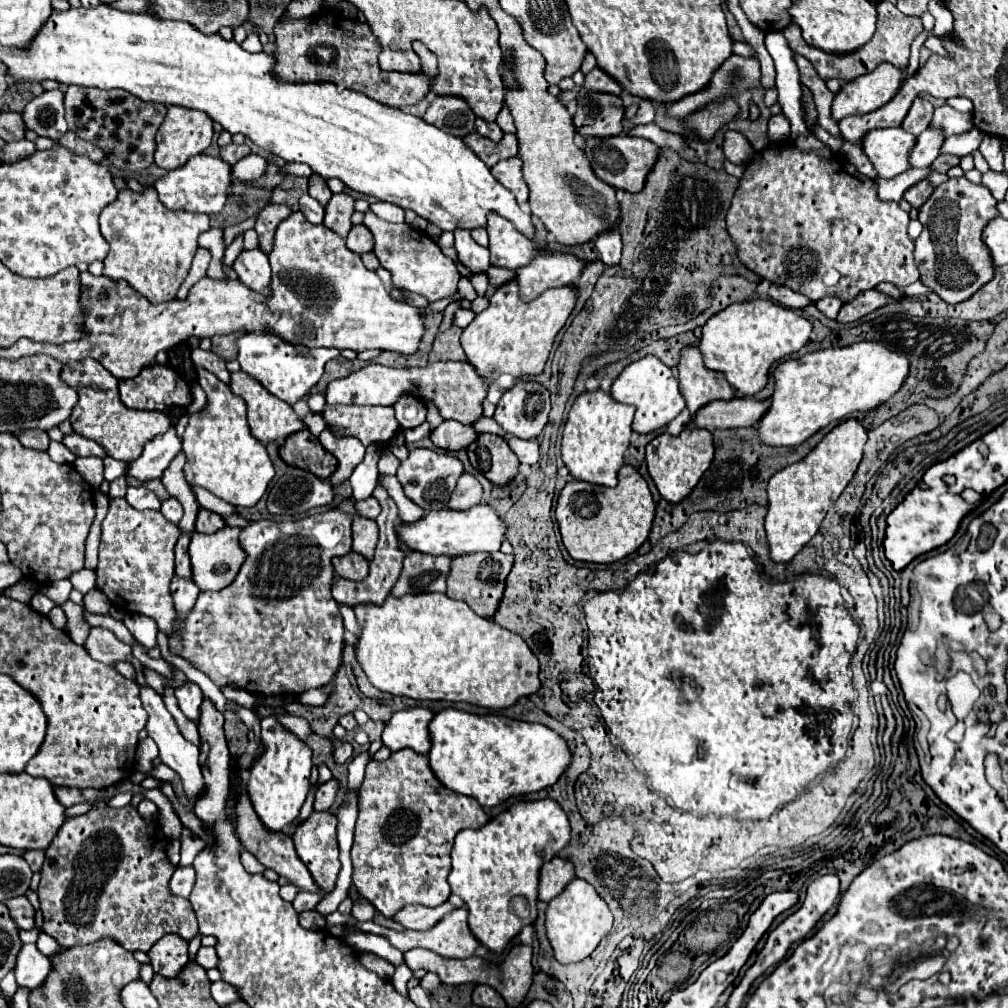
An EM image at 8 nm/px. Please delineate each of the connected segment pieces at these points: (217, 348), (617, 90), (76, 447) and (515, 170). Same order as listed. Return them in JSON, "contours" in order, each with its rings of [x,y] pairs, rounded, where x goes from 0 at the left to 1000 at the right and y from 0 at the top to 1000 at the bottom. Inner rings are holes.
{"contours":[[[[227,330],[227,332],[213,332],[209,334],[211,340],[211,350],[219,352],[223,358],[229,358],[235,354],[235,346],[233,346],[233,336],[237,336],[241,330]]],[[[590,66],[582,76],[578,86],[582,90],[592,90],[592,92],[606,92],[606,94],[616,94],[616,84],[610,84],[610,80],[598,72],[594,66]]],[[[78,430],[64,432],[64,434],[63,434],[63,441],[64,441],[70,449],[74,449],[76,453],[90,453],[90,451],[100,453],[100,455],[106,453],[104,447],[102,447],[102,443],[100,443],[98,439],[94,439],[94,438],[90,438],[90,436],[84,436],[84,434],[78,432]]],[[[507,156],[503,160],[495,160],[489,166],[489,174],[493,176],[493,180],[497,184],[501,184],[511,193],[515,203],[519,203],[523,199],[525,188],[523,188],[523,182],[519,180],[519,174],[517,174],[517,160],[515,160],[515,156]]]]}

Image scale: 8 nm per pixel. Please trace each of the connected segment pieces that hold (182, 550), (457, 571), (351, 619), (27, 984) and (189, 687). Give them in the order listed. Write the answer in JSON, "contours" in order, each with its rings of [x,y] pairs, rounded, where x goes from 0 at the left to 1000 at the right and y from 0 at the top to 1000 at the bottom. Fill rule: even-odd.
{"contours":[[[[182,527],[174,541],[174,568],[178,572],[189,572],[189,561],[188,561],[188,549],[186,549],[188,537],[189,537],[189,529]]],[[[497,547],[491,549],[469,549],[469,551],[459,551],[451,553],[447,557],[447,564],[443,570],[443,586],[441,590],[445,594],[455,594],[461,596],[473,610],[489,614],[493,608],[493,602],[499,594],[501,586],[501,574],[507,568],[509,563],[509,551],[501,551]]],[[[336,600],[336,604],[338,604],[340,616],[342,616],[342,624],[344,624],[344,626],[348,626],[348,628],[352,628],[352,630],[356,632],[356,620],[354,620],[354,614],[352,614],[350,604],[346,604],[344,600]]],[[[23,938],[15,957],[15,971],[19,979],[35,981],[41,977],[51,963],[51,953],[37,943],[35,938]]],[[[184,678],[180,682],[174,684],[174,691],[178,695],[178,703],[182,705],[182,709],[186,713],[189,713],[191,717],[197,715],[197,703],[201,697],[201,688],[193,678]]]]}

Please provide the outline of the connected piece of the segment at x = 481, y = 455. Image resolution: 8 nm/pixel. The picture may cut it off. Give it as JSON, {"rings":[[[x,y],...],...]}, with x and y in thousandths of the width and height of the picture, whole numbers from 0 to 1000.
{"rings":[[[477,430],[471,439],[463,443],[467,461],[483,473],[491,483],[501,483],[515,469],[515,455],[495,432]]]}

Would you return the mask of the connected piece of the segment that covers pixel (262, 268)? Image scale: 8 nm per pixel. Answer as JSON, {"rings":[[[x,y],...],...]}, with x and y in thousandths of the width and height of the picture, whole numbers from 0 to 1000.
{"rings":[[[249,247],[249,249],[241,249],[231,267],[237,273],[237,279],[241,283],[245,283],[247,287],[255,289],[255,291],[269,291],[269,265],[267,265],[267,257],[261,249],[257,247]]]}

